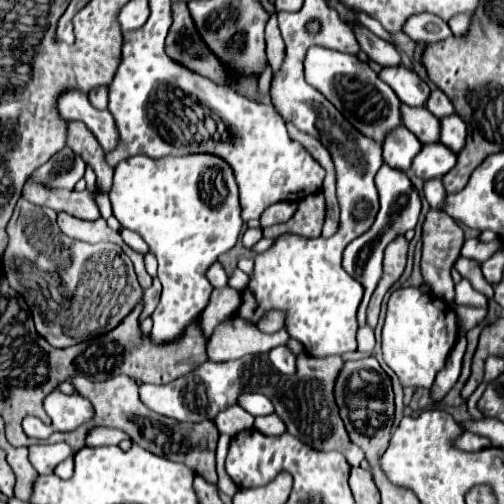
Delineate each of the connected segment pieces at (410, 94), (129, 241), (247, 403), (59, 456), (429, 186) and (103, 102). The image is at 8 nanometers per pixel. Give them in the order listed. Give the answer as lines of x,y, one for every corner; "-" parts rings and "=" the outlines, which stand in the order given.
395,66
395,68
383,68
379,78
383,82
387,82
395,94
399,96
399,100
407,106
415,106
415,108
423,108
427,106
427,98
431,94
427,82
423,82
415,72
411,72
405,66
=
121,227
120,229
120,235
123,239
123,241
129,246
131,247
133,250
145,255
146,252
149,251
149,247
146,244
146,242
141,238
141,236
139,236
139,234
137,234
136,232
133,232
129,229
123,229
123,227
=
241,394
239,396
239,406
245,408
253,416
265,416
265,414
275,412
273,402
263,394
=
65,442
29,446
29,462
41,474
53,474
55,466
69,456
73,456
73,448
=
441,180
425,182
423,194
425,194
425,198
427,198
427,202
431,204
431,208
433,208
433,210
441,210
441,212
443,212
445,198
447,198
447,190
445,190
445,186
443,186
443,182
441,182
=
99,86
99,88
95,88
95,92
91,94
91,104
93,104
97,110
105,110
105,108
107,108
107,98
109,98
107,86

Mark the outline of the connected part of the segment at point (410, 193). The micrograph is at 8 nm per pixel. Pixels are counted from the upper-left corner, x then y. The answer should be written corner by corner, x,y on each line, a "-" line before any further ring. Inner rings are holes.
383,164
375,176
375,186
379,190
379,200
381,200
381,210
373,222
373,226
361,234
359,238
355,238
343,252
343,268
347,274
351,274
357,282
361,282
361,286
365,288
365,296
361,300
359,306
359,326
365,326
365,312
367,312
367,304
371,300
371,294
375,292
381,276
383,276
383,252
389,246
389,242
393,242
397,236
403,236
407,230
413,230
417,226
419,220
419,212
421,212
421,198
419,192
413,188
411,180
407,178
407,174
403,174
401,170
391,170
387,164

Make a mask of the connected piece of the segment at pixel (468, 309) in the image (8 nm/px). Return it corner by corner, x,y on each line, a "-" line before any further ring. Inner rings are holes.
457,306
455,312
457,312
457,320
459,320
459,334
461,334
461,330
463,330
463,334
467,334
487,316
487,308
475,308
475,306

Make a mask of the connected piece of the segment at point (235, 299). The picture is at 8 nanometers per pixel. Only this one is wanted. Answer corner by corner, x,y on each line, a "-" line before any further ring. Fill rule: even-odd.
225,286
221,290
213,290
207,308
199,316
199,318
203,318
203,320
199,320
203,336
209,340
213,328
217,324
221,324
223,320
231,318
235,314
235,310
239,308
239,304
241,304
241,294
235,288

